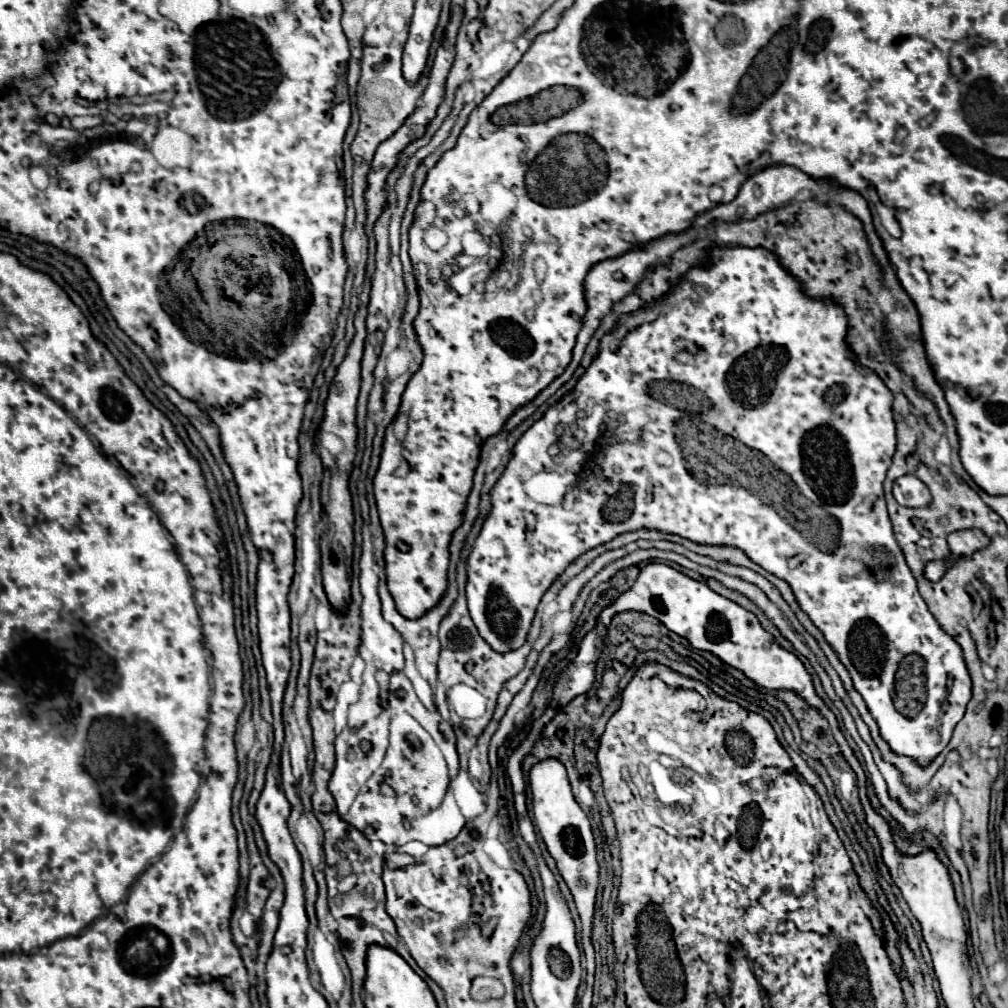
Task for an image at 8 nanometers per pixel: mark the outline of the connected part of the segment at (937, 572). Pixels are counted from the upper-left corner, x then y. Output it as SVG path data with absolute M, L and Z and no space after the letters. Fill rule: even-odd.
M939 560L939 562L929 562L927 564L927 568L925 568L925 576L929 578L929 580L933 580L933 582L937 582L943 574L945 574L945 570L947 570L947 566L949 566L949 560Z

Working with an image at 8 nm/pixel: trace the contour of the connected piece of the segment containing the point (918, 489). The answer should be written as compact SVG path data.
M905 474L895 480L893 496L897 498L899 504L909 506L909 508L925 508L931 504L929 500L933 500L929 488L911 474Z

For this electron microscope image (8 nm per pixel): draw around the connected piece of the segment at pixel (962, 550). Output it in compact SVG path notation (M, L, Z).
M959 530L949 534L949 548L955 558L973 554L975 550L987 546L989 540L981 530Z

